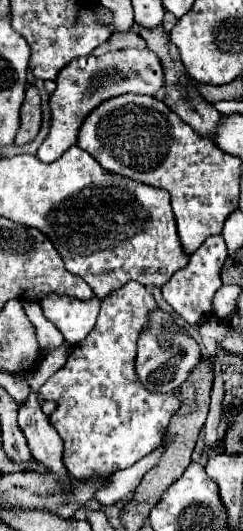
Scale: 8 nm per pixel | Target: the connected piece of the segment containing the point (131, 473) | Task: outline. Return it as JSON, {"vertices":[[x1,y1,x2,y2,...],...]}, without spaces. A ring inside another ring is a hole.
{"vertices":[[164,439,150,455,142,457,138,463,130,465,128,469,116,471,116,473,110,477,108,485,96,493,96,499,98,499,100,503,104,503,104,505,112,505,112,503,116,503,118,499,122,499,126,493,134,491,134,489,138,487,138,483,142,481,144,473,150,471,150,467,154,467,154,463,158,463,158,459,162,457,162,447,166,447,166,439]]}

